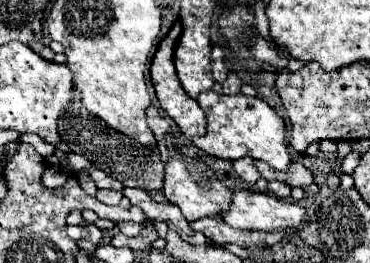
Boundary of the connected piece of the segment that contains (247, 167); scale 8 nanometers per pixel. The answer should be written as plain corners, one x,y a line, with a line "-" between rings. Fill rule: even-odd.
249,156
235,160
233,166
235,166
235,172
241,176
241,180
247,182
247,184
255,184
261,178
261,174
257,172
257,168
253,164
253,158
249,158

